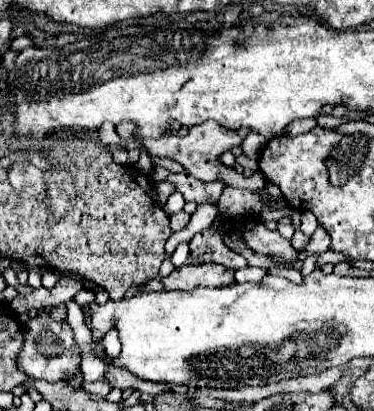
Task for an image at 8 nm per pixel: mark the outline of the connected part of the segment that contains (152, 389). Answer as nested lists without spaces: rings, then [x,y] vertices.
[[[108,367],[106,371],[106,381],[116,387],[116,389],[134,389],[134,391],[140,391],[140,393],[148,393],[148,395],[154,395],[154,393],[166,393],[170,391],[168,385],[164,383],[152,383],[152,381],[144,381],[144,379],[138,379],[134,377],[132,373],[128,373],[126,369],[114,369],[114,367]]]

